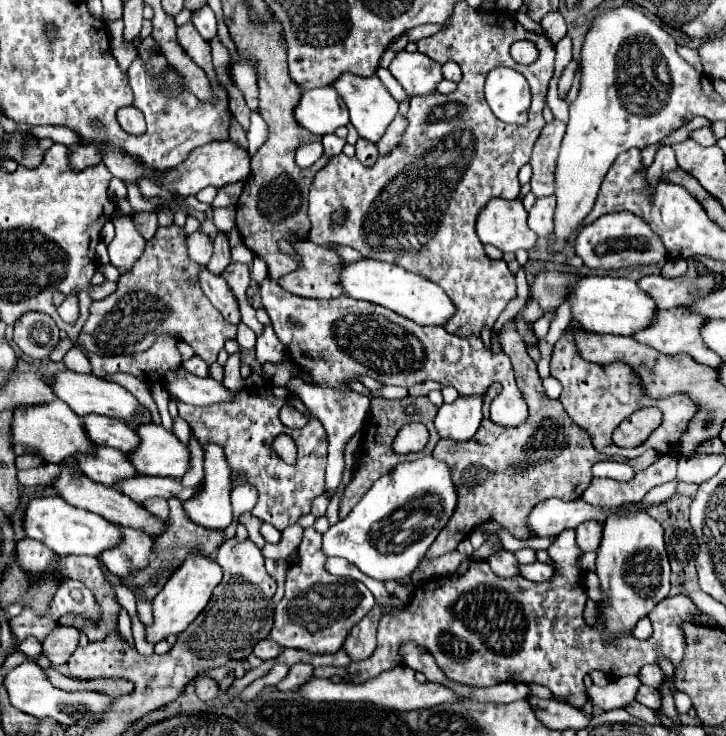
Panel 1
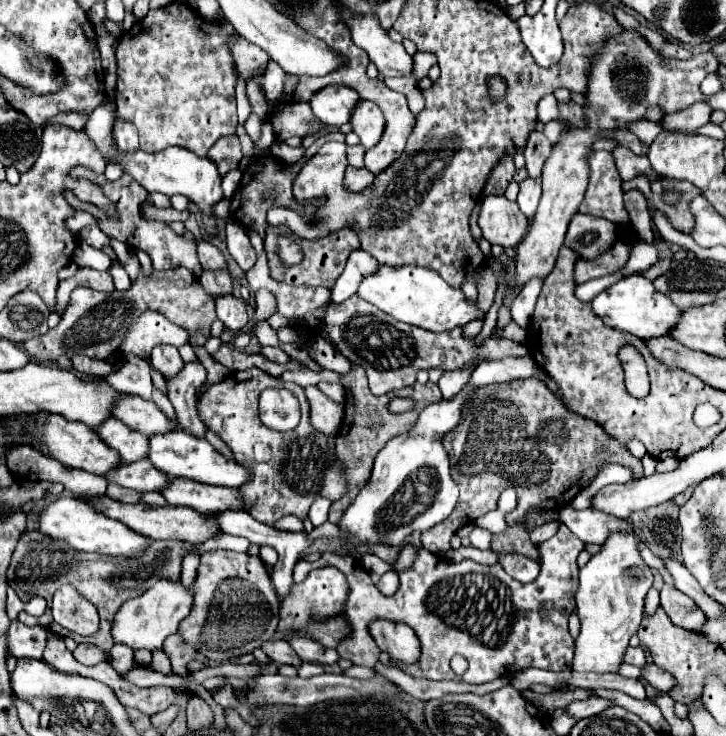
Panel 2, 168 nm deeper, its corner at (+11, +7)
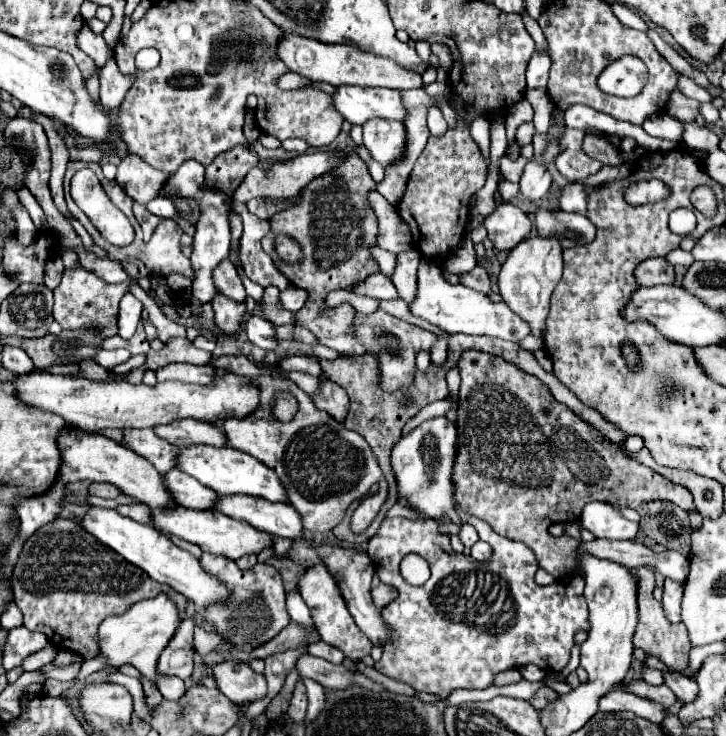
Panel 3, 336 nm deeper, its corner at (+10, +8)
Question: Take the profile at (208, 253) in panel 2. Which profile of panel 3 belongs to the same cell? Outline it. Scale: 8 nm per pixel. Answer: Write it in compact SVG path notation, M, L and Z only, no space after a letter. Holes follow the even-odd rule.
M226 258L226 262L222 262L222 266L218 266L218 270L214 270L214 284L228 298L232 298L236 302L244 302L246 290L236 274L234 264L228 258Z

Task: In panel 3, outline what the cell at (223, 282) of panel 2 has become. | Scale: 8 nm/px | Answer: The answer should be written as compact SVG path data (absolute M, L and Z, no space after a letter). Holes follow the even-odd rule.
M222 292L214 296L214 302L210 302L216 314L216 328L226 334L236 334L242 330L242 320L246 306L240 302L230 302Z

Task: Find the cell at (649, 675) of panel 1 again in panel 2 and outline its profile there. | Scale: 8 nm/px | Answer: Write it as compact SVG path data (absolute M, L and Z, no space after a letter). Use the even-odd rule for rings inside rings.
M647 663L647 665L643 665L641 679L645 679L645 681L651 683L657 691L663 691L663 693L669 693L669 691L677 685L675 677L673 677L669 671L657 667L655 663Z

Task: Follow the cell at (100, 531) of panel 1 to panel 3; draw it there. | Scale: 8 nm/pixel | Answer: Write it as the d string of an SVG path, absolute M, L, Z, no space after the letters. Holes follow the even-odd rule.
M90 506L90 510L82 516L82 520L78 520L78 526L82 526L82 530L86 530L94 538L98 538L98 542L102 542L104 546L110 546L116 554L120 554L130 564L142 568L156 582L170 584L174 590L178 590L186 598L194 600L194 604L198 608L206 608L206 606L210 606L218 600L222 602L222 600L228 598L226 586L222 582L218 582L214 576L206 574L200 568L198 558L194 558L186 550L180 550L178 546L174 546L170 538L166 538L164 534L158 534L148 524L140 524L136 520L124 518L116 510Z

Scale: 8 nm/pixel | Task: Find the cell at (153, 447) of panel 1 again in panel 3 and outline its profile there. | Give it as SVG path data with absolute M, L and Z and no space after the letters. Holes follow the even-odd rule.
M184 446L178 452L176 468L190 474L204 486L210 486L218 494L250 494L250 496L266 498L270 502L288 502L278 476L270 468L266 468L262 462L258 462L250 454L244 454L244 452L228 448L228 446L226 448Z

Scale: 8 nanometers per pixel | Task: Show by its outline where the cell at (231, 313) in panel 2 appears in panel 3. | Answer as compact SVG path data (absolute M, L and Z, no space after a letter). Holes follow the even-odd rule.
M250 316L244 324L244 334L252 344L264 350L274 350L276 348L276 338L274 338L274 326L260 318L260 316Z

